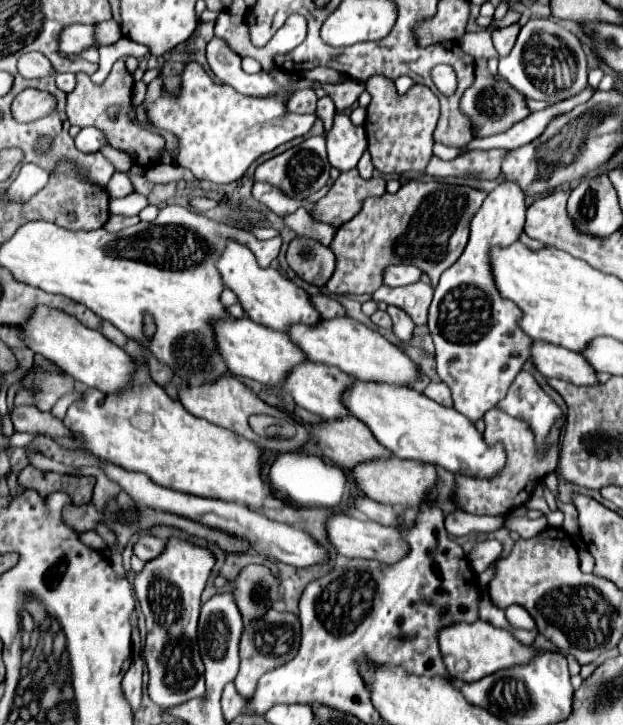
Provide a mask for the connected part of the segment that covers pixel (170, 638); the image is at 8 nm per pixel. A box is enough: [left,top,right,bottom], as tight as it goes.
[134,537,216,707]

